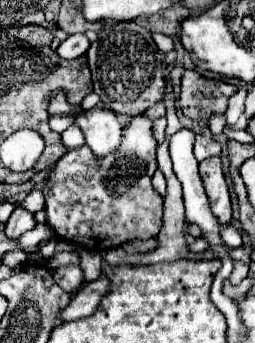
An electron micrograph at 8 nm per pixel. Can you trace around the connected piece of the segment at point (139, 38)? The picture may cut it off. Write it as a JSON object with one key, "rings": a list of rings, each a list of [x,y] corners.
{"rings":[[[135,21],[103,27],[99,31],[99,39],[91,43],[87,59],[93,75],[95,93],[101,97],[107,109],[135,117],[149,109],[153,103],[161,101],[165,91],[163,55],[155,47],[151,31],[137,25]]]}

